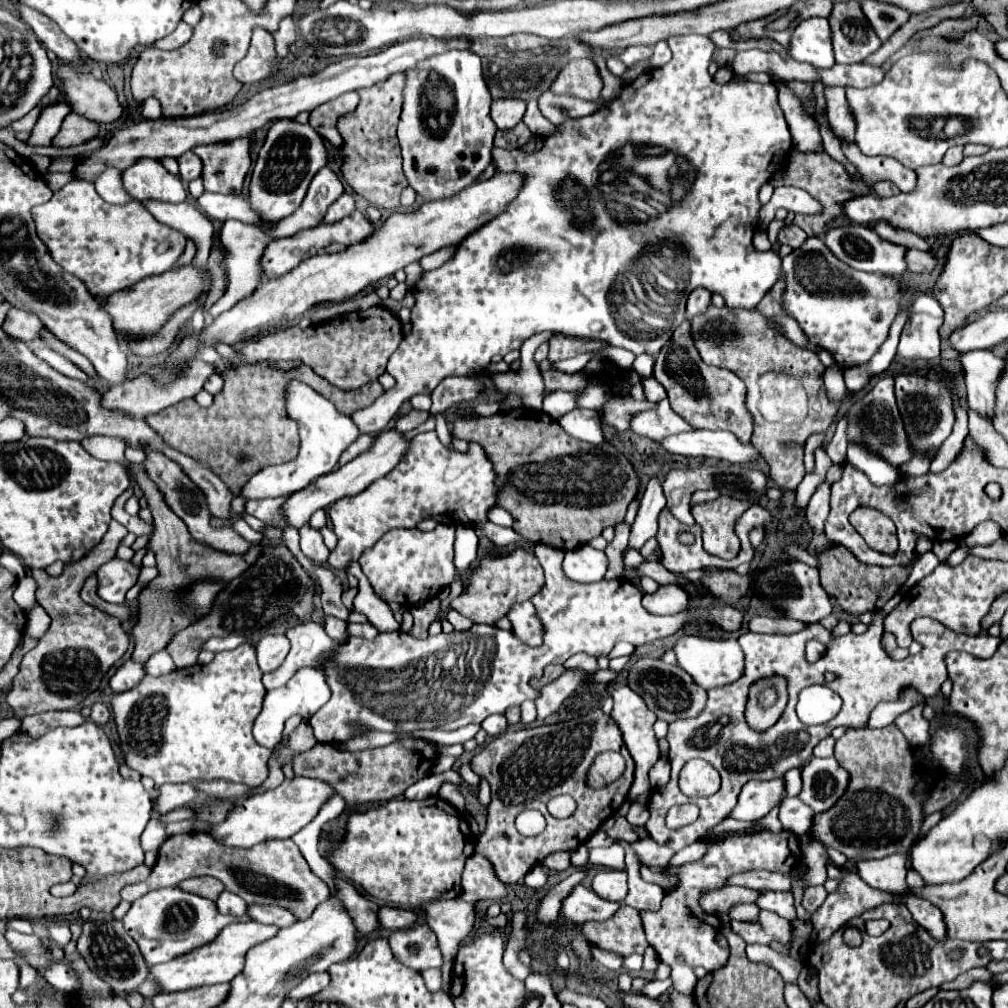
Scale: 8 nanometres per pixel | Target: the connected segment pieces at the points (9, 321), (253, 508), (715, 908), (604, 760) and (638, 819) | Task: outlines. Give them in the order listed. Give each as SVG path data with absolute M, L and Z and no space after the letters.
M11 308L3 322L3 330L11 338L17 338L23 342L31 342L41 332L41 328L43 328L43 324L35 314L27 312L27 310L19 310L19 308Z
M288 496L264 500L247 500L245 502L245 512L253 514L255 518L263 520L265 524L273 524L273 526L283 526L285 528L285 522L283 522L283 516L279 514L279 508L287 498Z
M723 886L723 890L703 896L703 908L709 914L723 916L739 904L755 904L759 896L761 896L761 890L749 890L743 886Z
M607 752L601 754L599 758L595 758L591 770L589 770L589 782L591 786L603 786L607 782L611 782L613 778L617 778L619 770L617 764L621 764L621 756L615 752Z
M633 803L629 808L626 818L631 825L644 826L649 819L649 811L644 806Z

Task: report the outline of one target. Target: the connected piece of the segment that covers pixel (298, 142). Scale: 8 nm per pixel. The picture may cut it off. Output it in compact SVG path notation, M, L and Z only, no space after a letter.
M281 118L271 124L265 144L259 150L259 158L255 162L253 174L251 174L251 204L263 218L281 220L289 214L293 214L301 202L303 196L313 180L313 176L327 166L329 162L329 148L323 142L323 138L317 134L313 126L299 124L293 118Z

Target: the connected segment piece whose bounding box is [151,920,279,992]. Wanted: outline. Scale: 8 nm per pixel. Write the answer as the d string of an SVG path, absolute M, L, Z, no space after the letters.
M255 920L233 922L233 924L225 926L213 942L207 942L207 944L203 944L203 946L199 946L179 958L173 958L165 964L151 966L153 982L157 982L163 992L179 992L179 990L189 990L189 988L199 988L199 986L213 986L213 984L231 982L231 978L235 978L243 970L245 952L251 946L273 938L277 934L277 930L279 930L277 926L265 926Z

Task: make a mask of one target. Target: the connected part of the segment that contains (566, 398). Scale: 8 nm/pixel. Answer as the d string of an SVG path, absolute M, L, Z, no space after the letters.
M581 390L573 392L556 391L543 399L542 411L556 420L576 408L577 396Z

